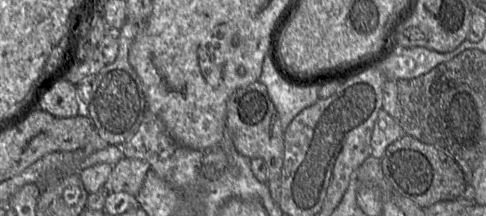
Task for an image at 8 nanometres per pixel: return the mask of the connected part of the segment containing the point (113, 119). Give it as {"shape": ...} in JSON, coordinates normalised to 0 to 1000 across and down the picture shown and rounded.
{"shape":[[[261,88],[249,134],[237,148],[245,194],[241,269],[230,296],[218,296],[193,352],[189,370],[189,454],[181,495],[171,495],[204,630],[224,671],[251,671],[270,639],[282,606],[302,509],[292,380],[265,287],[270,208],[284,153],[292,139],[294,111]]]}

